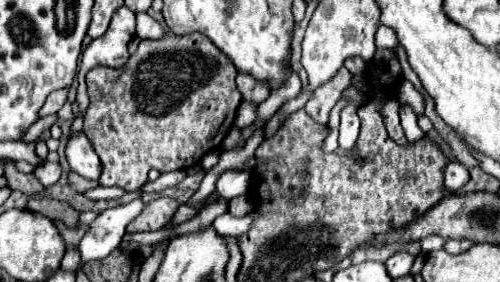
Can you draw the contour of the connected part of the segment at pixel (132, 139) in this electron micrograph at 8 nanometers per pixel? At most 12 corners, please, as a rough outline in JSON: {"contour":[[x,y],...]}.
{"contour":[[201,32],[87,74],[99,184],[139,190],[233,126],[235,64]]}

